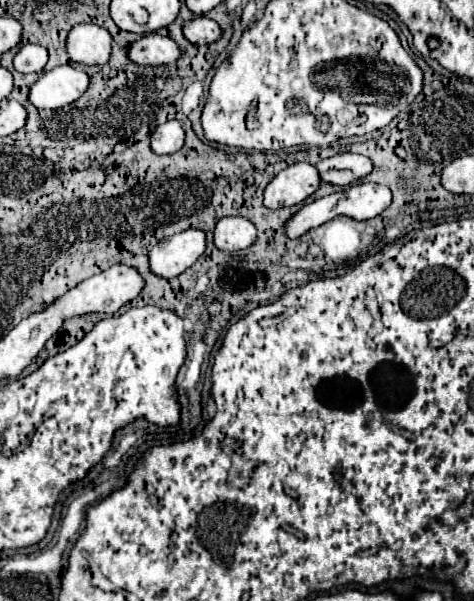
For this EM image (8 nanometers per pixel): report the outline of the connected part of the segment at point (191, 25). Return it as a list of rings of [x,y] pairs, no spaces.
[[[207,17],[187,19],[187,21],[183,21],[181,29],[183,29],[185,39],[193,45],[209,45],[209,43],[217,41],[221,35],[219,25]]]

